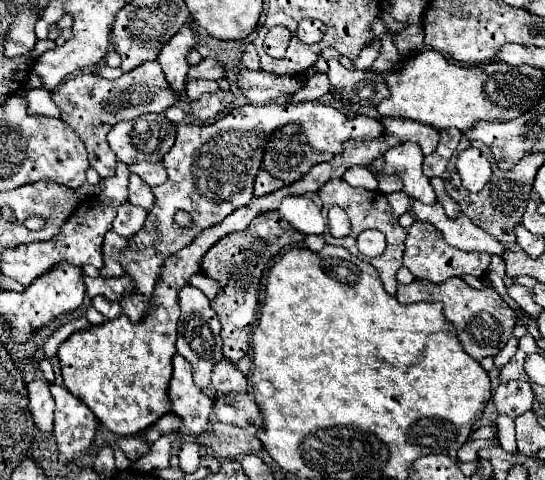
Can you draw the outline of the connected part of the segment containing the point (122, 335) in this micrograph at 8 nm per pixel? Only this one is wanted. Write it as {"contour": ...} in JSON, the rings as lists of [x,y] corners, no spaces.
{"contour":[[[385,117],[381,119],[385,127],[385,137],[373,139],[373,141],[347,141],[341,155],[335,155],[331,163],[319,163],[315,165],[305,177],[295,181],[295,185],[283,187],[271,195],[253,197],[249,205],[235,209],[235,213],[227,215],[221,223],[203,229],[201,235],[193,239],[193,243],[181,251],[177,251],[173,257],[169,257],[161,269],[161,279],[153,293],[153,305],[147,313],[147,317],[141,323],[131,323],[127,317],[117,317],[113,321],[105,321],[103,325],[91,327],[87,331],[73,333],[67,341],[59,347],[59,363],[63,373],[65,387],[81,399],[105,425],[109,431],[117,435],[139,435],[147,427],[151,427],[159,417],[171,411],[169,401],[169,381],[173,375],[171,357],[175,355],[175,341],[177,341],[177,319],[179,319],[179,289],[189,283],[189,277],[199,271],[201,259],[207,253],[207,249],[217,243],[221,237],[243,231],[247,225],[265,211],[275,211],[283,197],[287,195],[307,195],[317,193],[329,179],[343,177],[343,173],[351,165],[367,165],[373,159],[381,157],[381,153],[387,151],[391,145],[399,145],[403,141],[415,141],[425,155],[431,155],[435,147],[439,145],[439,131],[435,127],[409,121],[409,119],[395,119]]]}

